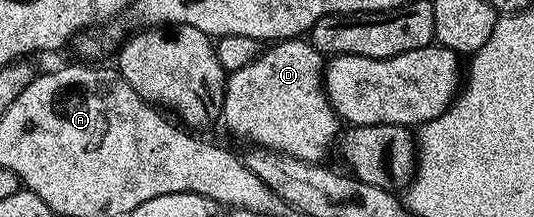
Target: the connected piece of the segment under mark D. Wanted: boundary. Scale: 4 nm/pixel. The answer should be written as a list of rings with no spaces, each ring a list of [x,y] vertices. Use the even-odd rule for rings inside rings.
[[[303,37],[285,38],[279,42],[273,42],[267,48],[261,49],[256,55],[256,59],[250,64],[246,64],[246,68],[238,68],[231,71],[227,75],[226,85],[224,87],[224,112],[222,115],[223,125],[228,125],[228,130],[232,134],[237,134],[240,138],[245,138],[245,143],[254,146],[264,146],[267,150],[277,150],[279,154],[289,154],[303,162],[323,163],[328,153],[333,153],[334,147],[337,145],[338,139],[342,133],[342,120],[336,115],[336,109],[330,104],[328,93],[324,90],[324,76],[326,69],[325,55],[312,47],[311,41],[305,40]]]

